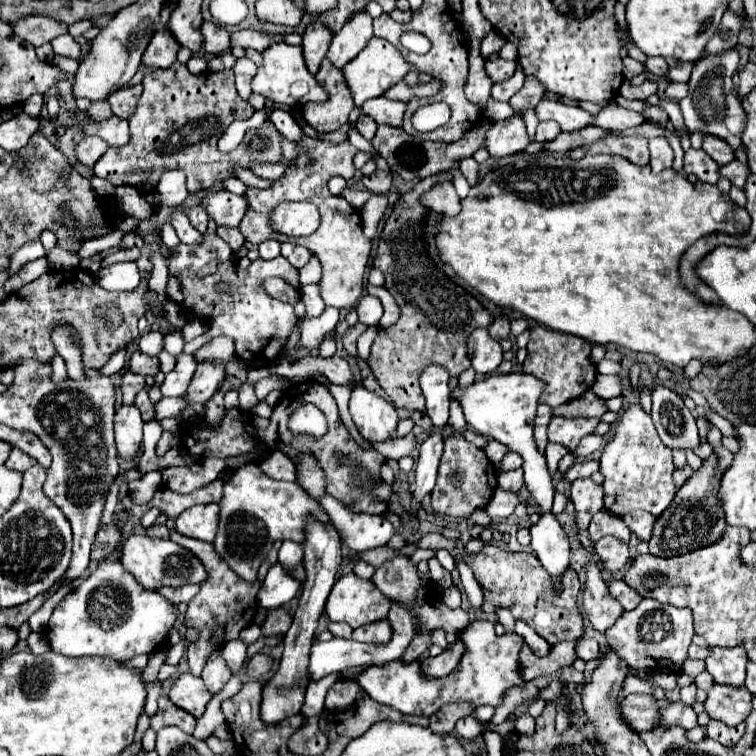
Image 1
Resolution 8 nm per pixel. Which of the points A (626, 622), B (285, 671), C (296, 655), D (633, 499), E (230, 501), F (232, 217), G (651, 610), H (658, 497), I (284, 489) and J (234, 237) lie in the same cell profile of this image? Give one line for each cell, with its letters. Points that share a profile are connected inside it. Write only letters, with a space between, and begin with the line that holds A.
A G
B C
D H
E I
F
J

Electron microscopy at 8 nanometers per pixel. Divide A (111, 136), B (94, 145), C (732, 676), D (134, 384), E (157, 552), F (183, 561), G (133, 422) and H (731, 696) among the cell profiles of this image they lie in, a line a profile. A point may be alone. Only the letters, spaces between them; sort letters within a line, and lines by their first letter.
A
B
C
D
E F
G
H

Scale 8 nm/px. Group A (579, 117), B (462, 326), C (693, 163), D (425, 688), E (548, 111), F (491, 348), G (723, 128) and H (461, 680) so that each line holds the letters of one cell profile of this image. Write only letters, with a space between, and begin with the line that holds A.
A E
B
C
D H
F
G

